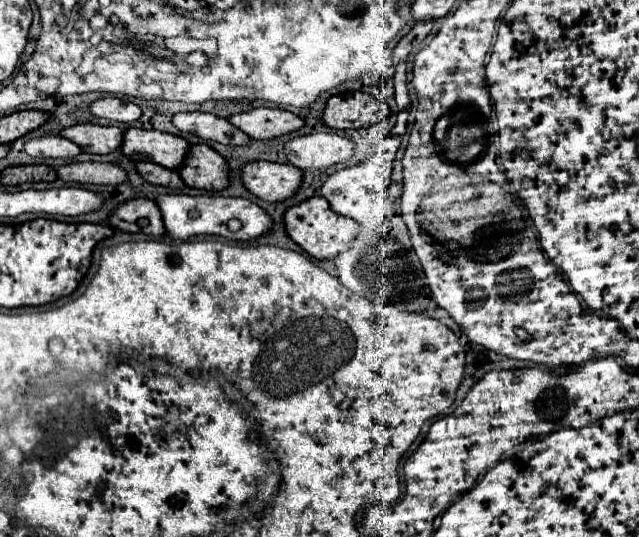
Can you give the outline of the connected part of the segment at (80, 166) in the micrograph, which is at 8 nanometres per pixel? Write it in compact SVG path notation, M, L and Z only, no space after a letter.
M70 162L56 170L58 180L78 184L120 184L126 180L126 172L108 162Z

